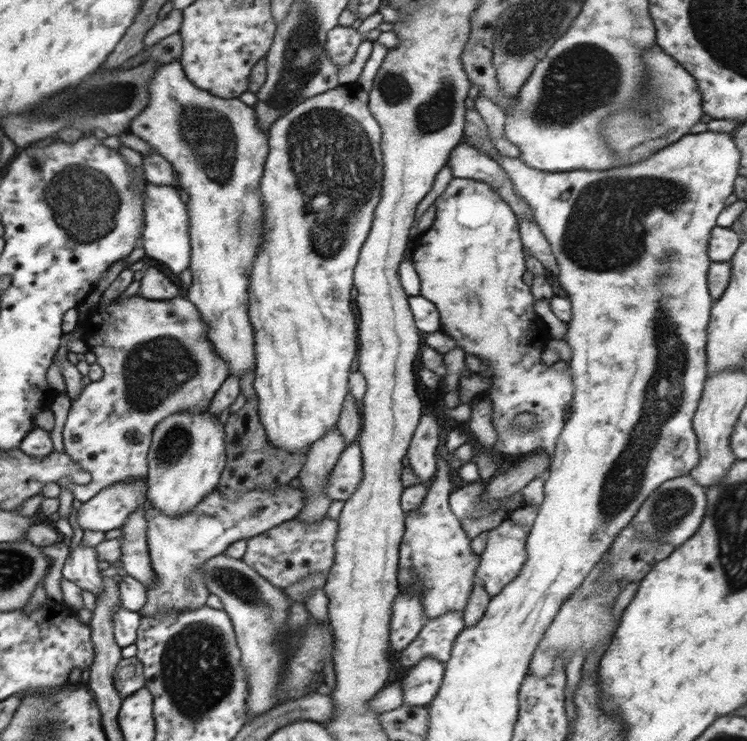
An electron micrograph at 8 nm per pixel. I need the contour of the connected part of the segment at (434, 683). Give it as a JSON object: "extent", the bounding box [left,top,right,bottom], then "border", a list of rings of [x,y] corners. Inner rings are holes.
{"extent":[403,658,445,706],"border":[[[422,658],[418,664],[406,670],[403,684],[404,703],[412,706],[425,706],[437,696],[442,684],[445,662],[436,658]]]}

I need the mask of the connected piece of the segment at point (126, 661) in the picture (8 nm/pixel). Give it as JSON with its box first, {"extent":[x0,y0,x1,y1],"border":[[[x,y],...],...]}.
{"extent":[113,657,145,700],"border":[[[138,657],[122,658],[113,674],[114,687],[124,700],[145,687],[143,664]]]}

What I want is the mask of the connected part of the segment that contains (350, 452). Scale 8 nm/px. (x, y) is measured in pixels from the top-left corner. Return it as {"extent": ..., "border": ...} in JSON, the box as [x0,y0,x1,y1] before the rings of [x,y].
{"extent":[324,442,362,500],"border":[[[356,442],[345,446],[336,466],[332,468],[328,482],[324,486],[326,497],[332,500],[346,500],[354,494],[358,484],[362,482],[362,453]]]}

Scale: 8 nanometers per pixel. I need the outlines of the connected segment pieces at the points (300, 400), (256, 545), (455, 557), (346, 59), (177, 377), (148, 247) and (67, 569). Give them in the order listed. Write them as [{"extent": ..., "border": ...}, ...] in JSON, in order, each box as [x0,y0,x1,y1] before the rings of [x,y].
[{"extent":[248,84,384,452],"border":[[[356,84],[340,85],[336,89],[310,97],[298,104],[285,116],[278,118],[268,130],[269,154],[264,162],[264,172],[260,182],[260,193],[265,209],[265,222],[262,226],[262,244],[258,246],[258,256],[252,264],[250,284],[248,284],[248,306],[250,323],[254,327],[254,349],[256,354],[255,378],[253,387],[258,398],[258,414],[260,422],[266,430],[266,436],[272,446],[288,452],[304,452],[310,450],[314,441],[320,440],[326,432],[337,428],[342,412],[342,404],[349,392],[349,376],[352,362],[359,354],[358,320],[354,303],[350,300],[353,287],[353,272],[359,254],[373,224],[375,209],[379,206],[382,194],[384,165],[381,152],[383,129],[369,110],[369,93],[364,92]]]},{"extent":[243,517,338,590],"border":[[[330,517],[316,524],[302,524],[298,518],[283,522],[247,540],[243,562],[282,590],[309,575],[327,574],[334,565],[338,522]]]},{"extent":[397,451,481,620],"border":[[[441,451],[436,454],[435,459],[438,473],[429,484],[428,494],[422,506],[406,513],[397,577],[399,591],[421,597],[428,620],[439,618],[449,612],[465,610],[475,588],[475,575],[481,562],[481,556],[472,551],[472,538],[468,537],[468,533],[462,528],[461,520],[450,509],[452,482],[447,474],[450,468],[449,458]]]},{"extent":[324,26,363,68],"border":[[[335,26],[327,32],[326,44],[324,49],[326,53],[338,68],[350,63],[363,37],[358,30],[347,26]]]},{"extent":[57,294,230,503],"border":[[[136,294],[126,299],[118,297],[99,301],[87,317],[82,338],[89,352],[96,355],[104,374],[100,380],[86,385],[72,401],[62,438],[64,452],[78,462],[82,470],[91,474],[91,481],[82,485],[63,476],[57,483],[60,487],[70,486],[76,500],[83,503],[118,482],[147,478],[148,452],[154,427],[170,414],[187,411],[198,414],[209,408],[214,394],[228,378],[230,370],[228,364],[214,353],[214,346],[208,340],[208,326],[198,309],[190,300],[180,296],[168,300],[148,300]]]},{"extent":[141,184,191,275],"border":[[[146,184],[146,196],[144,196],[145,226],[141,234],[142,248],[144,248],[145,254],[162,262],[170,272],[178,275],[189,268],[191,258],[190,216],[179,191],[178,187]]]},{"extent":[63,541,105,597],"border":[[[81,541],[69,552],[63,567],[63,578],[74,582],[82,591],[89,591],[95,597],[100,597],[105,592],[105,585],[98,569],[96,550],[84,546]]]}]

